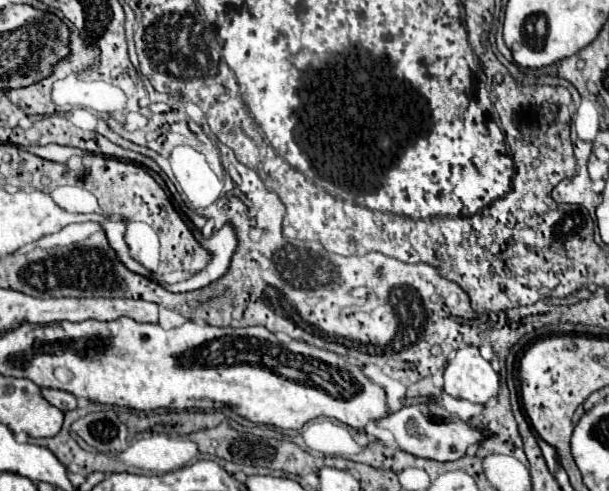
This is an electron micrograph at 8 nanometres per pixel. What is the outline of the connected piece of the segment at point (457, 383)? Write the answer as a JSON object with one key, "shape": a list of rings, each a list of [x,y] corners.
{"shape":[[[474,345],[458,349],[444,371],[444,393],[472,403],[486,403],[496,397],[498,385],[498,373]]]}

